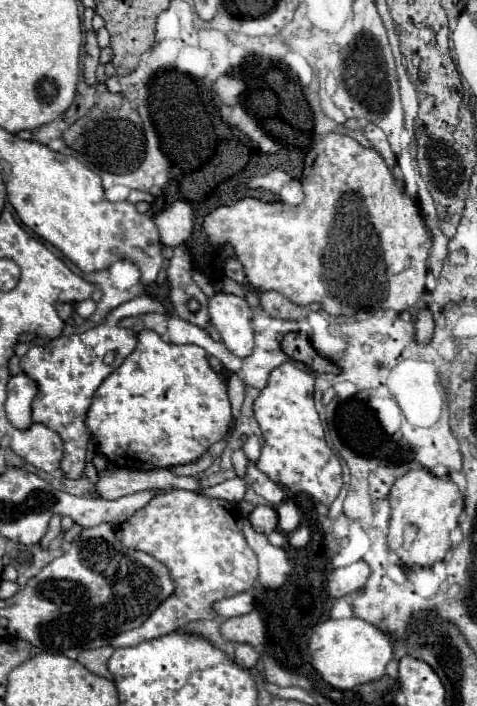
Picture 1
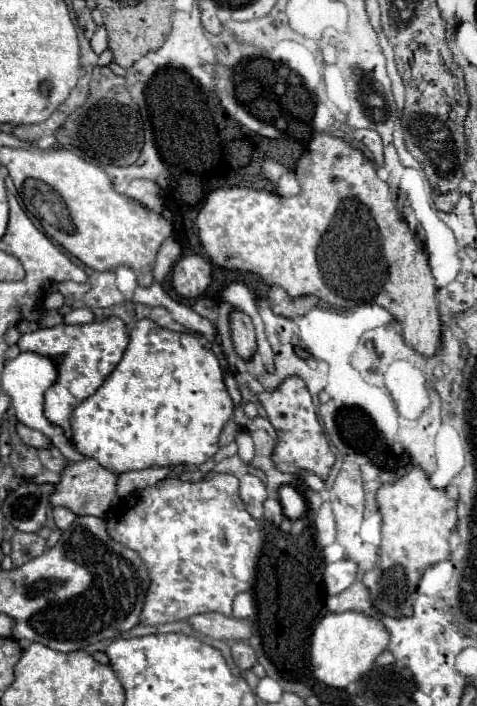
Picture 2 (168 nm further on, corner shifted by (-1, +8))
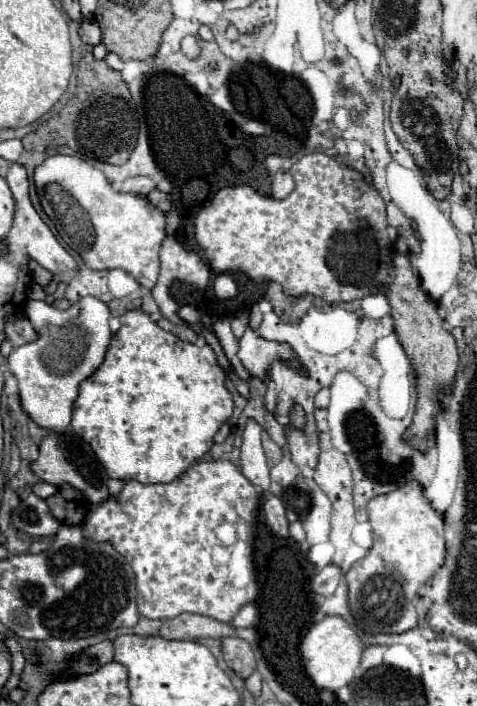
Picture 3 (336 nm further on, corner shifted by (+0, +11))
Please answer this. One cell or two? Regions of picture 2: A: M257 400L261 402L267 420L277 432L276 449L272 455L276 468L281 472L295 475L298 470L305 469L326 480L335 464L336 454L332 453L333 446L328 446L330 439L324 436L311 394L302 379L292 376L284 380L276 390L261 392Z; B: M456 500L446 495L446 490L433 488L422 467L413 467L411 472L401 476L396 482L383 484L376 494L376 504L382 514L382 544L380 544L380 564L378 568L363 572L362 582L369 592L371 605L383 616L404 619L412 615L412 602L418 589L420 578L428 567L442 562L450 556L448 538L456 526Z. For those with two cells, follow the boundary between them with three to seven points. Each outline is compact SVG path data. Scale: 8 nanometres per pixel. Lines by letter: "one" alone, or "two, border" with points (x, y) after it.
A: one
B: one

